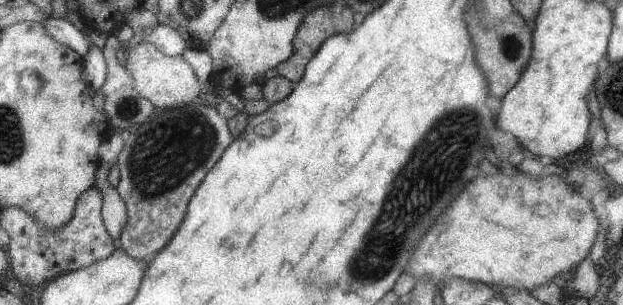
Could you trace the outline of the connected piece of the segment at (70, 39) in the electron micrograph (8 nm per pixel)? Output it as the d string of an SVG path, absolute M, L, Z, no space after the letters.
M43 16L41 21L46 25L48 35L51 35L64 45L70 46L84 58L89 54L92 44L89 42L84 31L77 29L73 23L69 23L69 21L65 21L64 19L53 19L52 17Z

